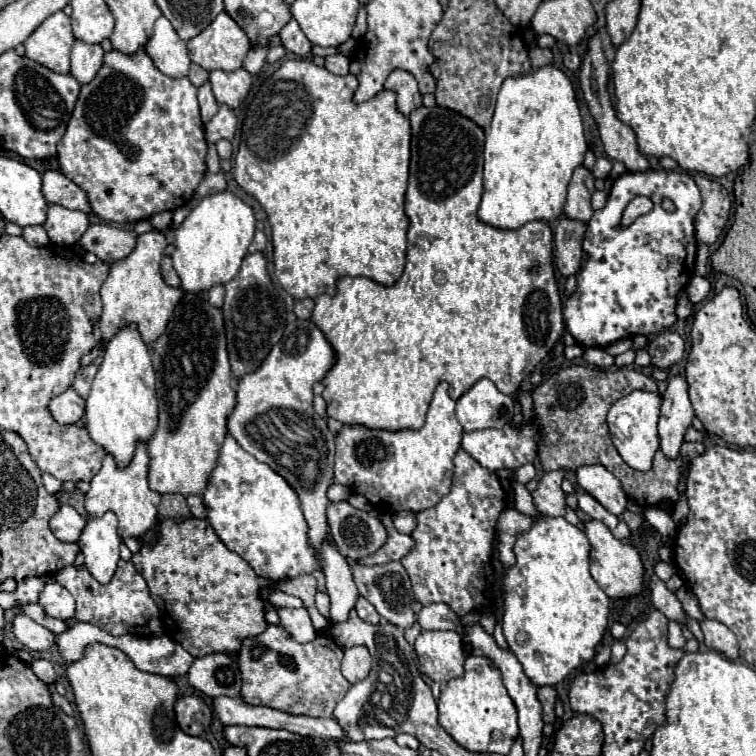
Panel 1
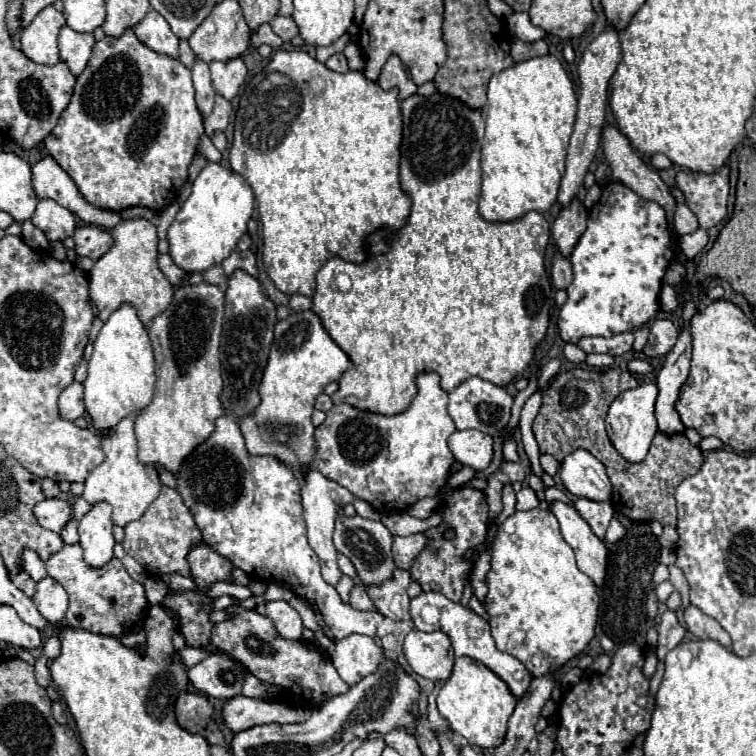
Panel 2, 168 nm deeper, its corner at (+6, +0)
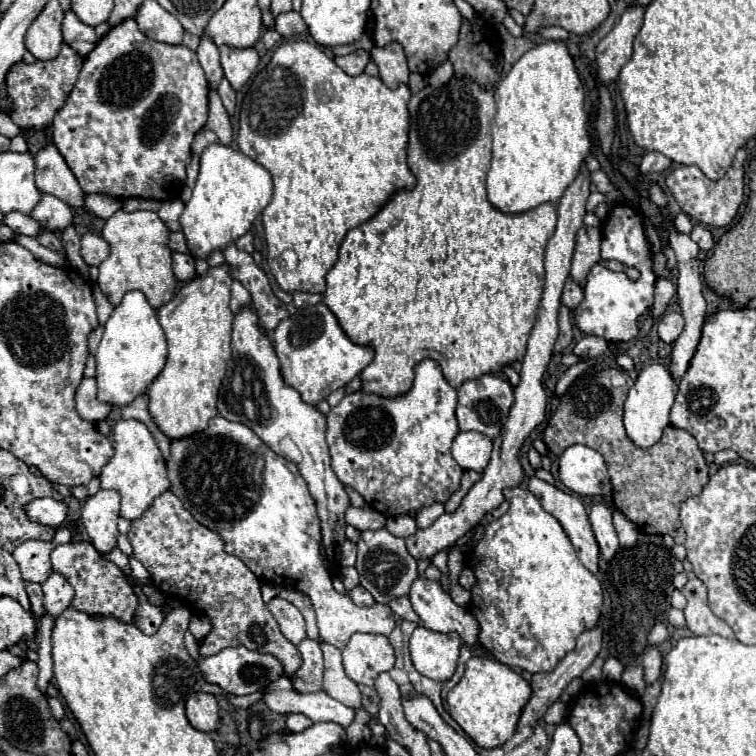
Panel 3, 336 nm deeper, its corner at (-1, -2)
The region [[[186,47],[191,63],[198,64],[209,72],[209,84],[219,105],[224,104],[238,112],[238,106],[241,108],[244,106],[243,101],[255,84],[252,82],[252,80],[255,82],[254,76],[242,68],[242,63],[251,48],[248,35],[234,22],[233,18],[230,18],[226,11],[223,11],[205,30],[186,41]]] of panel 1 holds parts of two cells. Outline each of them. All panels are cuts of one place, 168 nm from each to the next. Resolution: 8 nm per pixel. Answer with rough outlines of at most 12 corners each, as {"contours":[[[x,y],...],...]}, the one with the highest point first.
{"contours":[[[223,11],[186,41],[208,72],[242,67],[251,44]],[[244,68],[209,72],[219,105],[238,112],[255,83]]]}

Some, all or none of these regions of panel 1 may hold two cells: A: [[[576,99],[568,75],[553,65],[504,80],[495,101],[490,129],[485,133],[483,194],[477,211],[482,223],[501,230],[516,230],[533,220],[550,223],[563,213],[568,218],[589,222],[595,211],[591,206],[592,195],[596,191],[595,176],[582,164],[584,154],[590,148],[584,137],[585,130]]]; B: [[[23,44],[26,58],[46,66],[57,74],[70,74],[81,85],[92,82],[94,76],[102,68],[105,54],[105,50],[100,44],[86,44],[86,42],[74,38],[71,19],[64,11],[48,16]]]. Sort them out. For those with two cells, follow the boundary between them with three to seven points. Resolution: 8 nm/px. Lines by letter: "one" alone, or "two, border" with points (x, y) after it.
A: two, border (581, 164), (573, 171), (569, 179), (563, 212)
B: two, border (75, 39), (69, 54), (70, 73)

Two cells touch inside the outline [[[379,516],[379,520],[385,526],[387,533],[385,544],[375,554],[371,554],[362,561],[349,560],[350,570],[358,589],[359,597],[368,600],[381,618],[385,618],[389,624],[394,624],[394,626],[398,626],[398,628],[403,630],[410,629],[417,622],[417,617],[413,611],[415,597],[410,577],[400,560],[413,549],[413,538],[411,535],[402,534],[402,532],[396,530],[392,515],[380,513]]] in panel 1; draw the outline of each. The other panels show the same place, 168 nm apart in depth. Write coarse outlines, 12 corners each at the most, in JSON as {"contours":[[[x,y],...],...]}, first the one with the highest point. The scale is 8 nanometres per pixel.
{"contours":[[[380,513],[387,540],[364,565],[400,561],[414,546],[396,530],[392,515]],[[349,560],[359,597],[403,630],[417,622],[400,561]]]}

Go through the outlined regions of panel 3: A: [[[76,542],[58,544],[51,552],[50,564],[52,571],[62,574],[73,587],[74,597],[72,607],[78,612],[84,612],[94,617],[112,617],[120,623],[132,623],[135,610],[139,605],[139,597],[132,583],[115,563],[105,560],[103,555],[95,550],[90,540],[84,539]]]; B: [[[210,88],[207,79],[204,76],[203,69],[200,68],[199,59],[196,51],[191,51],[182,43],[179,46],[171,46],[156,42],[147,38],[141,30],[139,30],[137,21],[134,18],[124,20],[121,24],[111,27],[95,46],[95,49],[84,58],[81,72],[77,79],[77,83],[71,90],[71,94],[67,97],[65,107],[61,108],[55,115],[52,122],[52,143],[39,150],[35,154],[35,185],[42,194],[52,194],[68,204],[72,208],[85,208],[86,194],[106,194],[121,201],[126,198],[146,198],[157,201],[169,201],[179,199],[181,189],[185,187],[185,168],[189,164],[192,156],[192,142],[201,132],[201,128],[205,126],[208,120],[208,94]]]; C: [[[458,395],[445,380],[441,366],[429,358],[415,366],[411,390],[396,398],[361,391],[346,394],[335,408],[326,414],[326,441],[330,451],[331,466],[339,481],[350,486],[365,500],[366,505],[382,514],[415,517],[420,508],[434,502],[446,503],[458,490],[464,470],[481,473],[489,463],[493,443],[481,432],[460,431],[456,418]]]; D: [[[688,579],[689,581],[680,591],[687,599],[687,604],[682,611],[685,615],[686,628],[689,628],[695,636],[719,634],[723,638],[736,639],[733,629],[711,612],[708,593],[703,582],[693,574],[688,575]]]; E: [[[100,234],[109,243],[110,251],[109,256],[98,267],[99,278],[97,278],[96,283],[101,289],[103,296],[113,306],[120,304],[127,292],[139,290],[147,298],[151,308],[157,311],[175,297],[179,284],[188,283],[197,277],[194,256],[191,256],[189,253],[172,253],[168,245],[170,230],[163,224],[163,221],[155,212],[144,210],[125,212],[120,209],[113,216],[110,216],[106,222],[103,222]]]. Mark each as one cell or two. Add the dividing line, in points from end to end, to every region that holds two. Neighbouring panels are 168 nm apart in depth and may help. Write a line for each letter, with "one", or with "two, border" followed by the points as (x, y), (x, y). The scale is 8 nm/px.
A: one
B: two, border (53, 142), (53, 145), (85, 194)
C: two, border (459, 430), (451, 442), (450, 454), (463, 471)
D: one
E: two, border (172, 253), (171, 268), (175, 279), (179, 283)

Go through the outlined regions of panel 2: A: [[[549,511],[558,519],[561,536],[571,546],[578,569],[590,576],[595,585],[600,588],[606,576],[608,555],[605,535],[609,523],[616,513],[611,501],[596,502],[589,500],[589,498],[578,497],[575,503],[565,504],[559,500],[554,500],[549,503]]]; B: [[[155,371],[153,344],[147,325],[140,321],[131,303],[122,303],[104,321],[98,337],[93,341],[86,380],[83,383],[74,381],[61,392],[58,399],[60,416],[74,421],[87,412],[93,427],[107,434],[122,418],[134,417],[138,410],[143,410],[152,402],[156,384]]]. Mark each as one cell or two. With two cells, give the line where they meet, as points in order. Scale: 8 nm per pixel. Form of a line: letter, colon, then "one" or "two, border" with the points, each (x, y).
A: two, border (573, 504), (573, 507), (587, 525), (604, 541)
B: two, border (83, 383), (82, 401), (86, 411)

